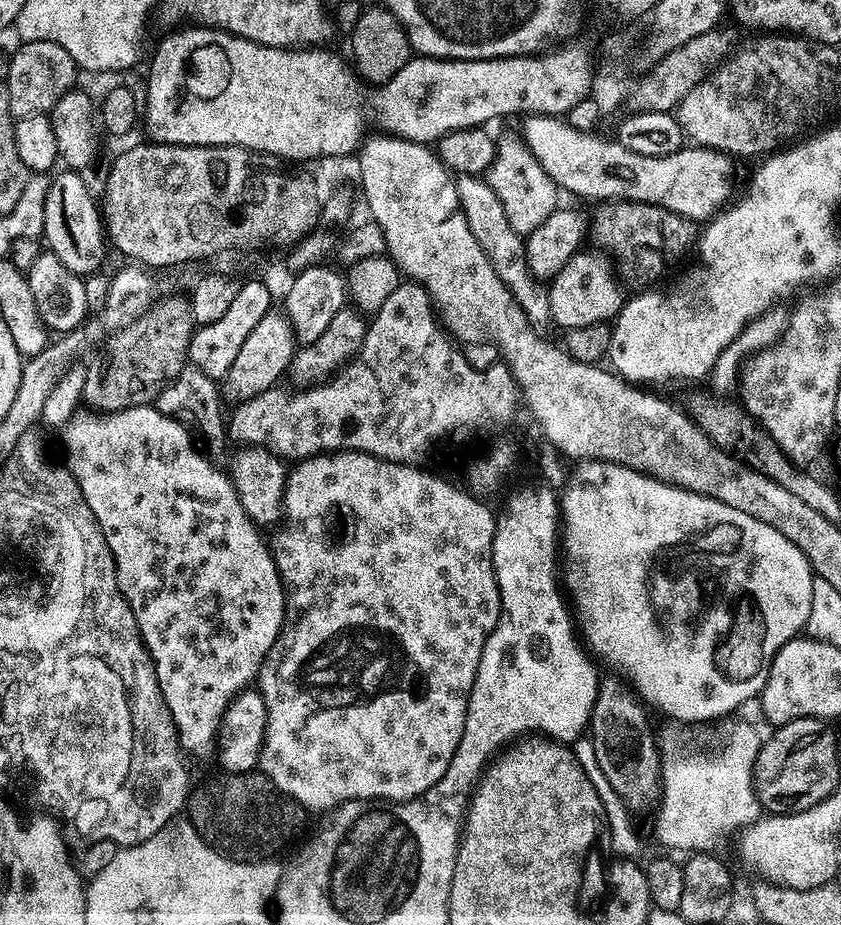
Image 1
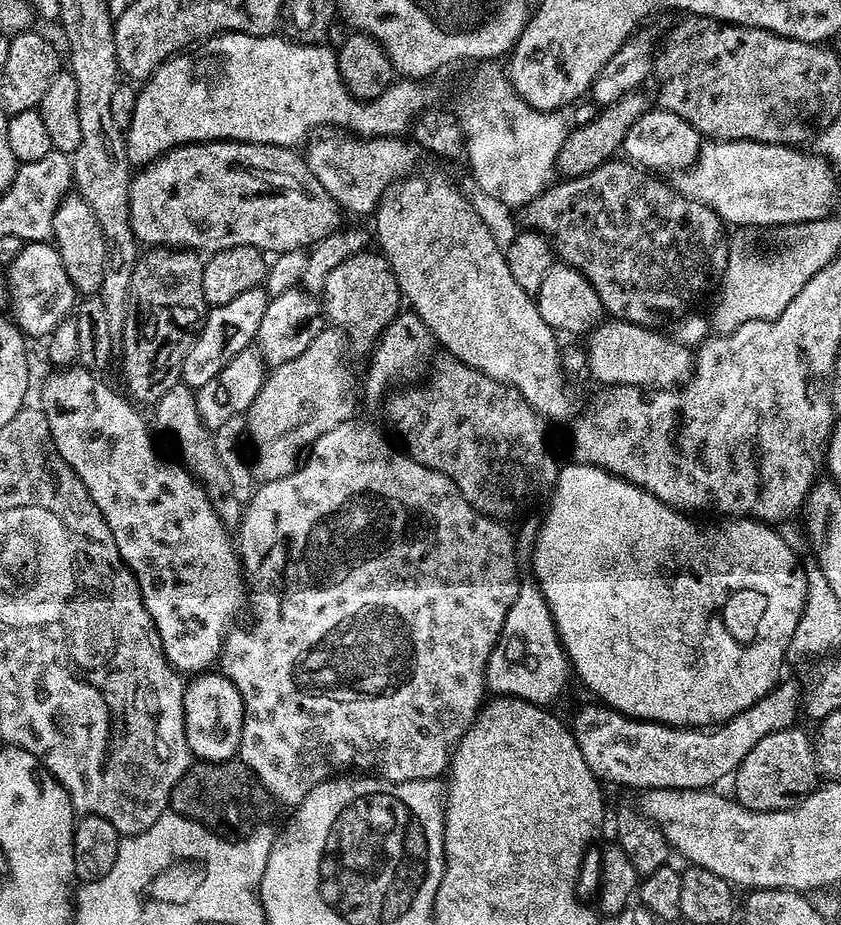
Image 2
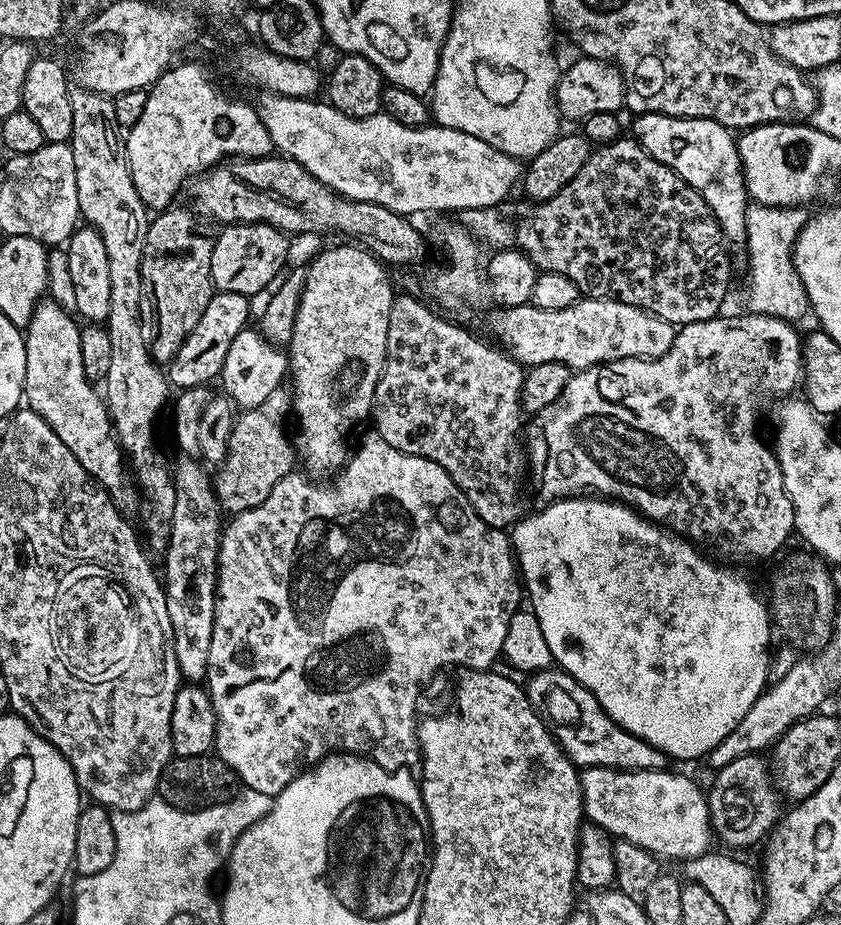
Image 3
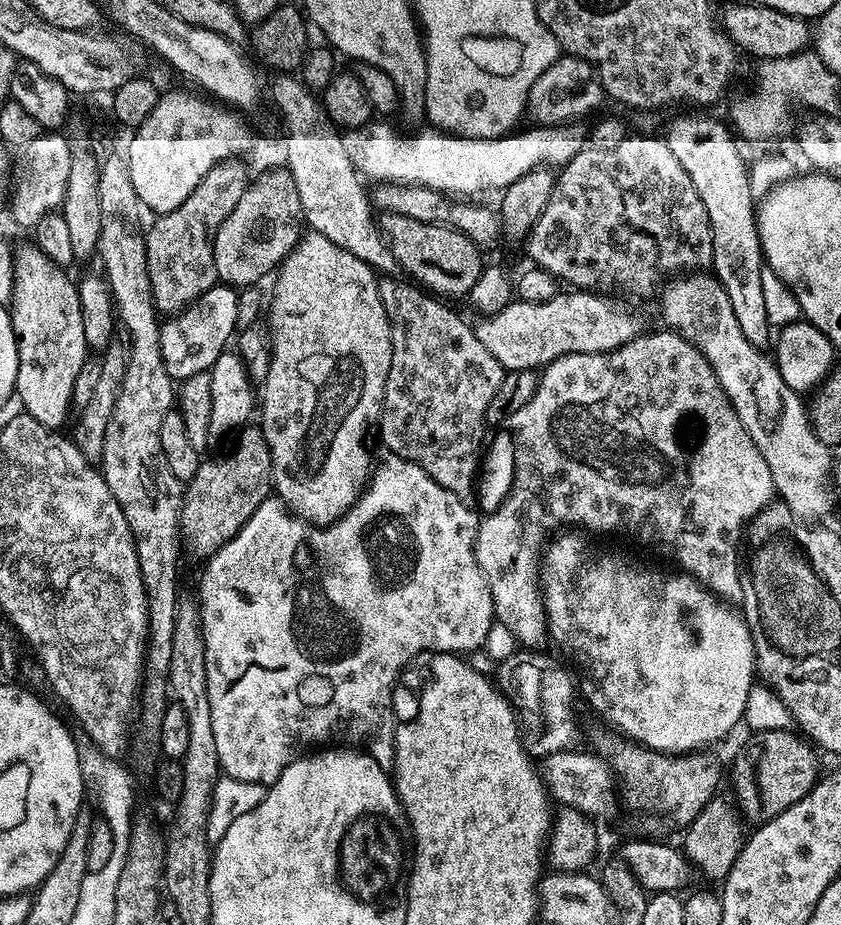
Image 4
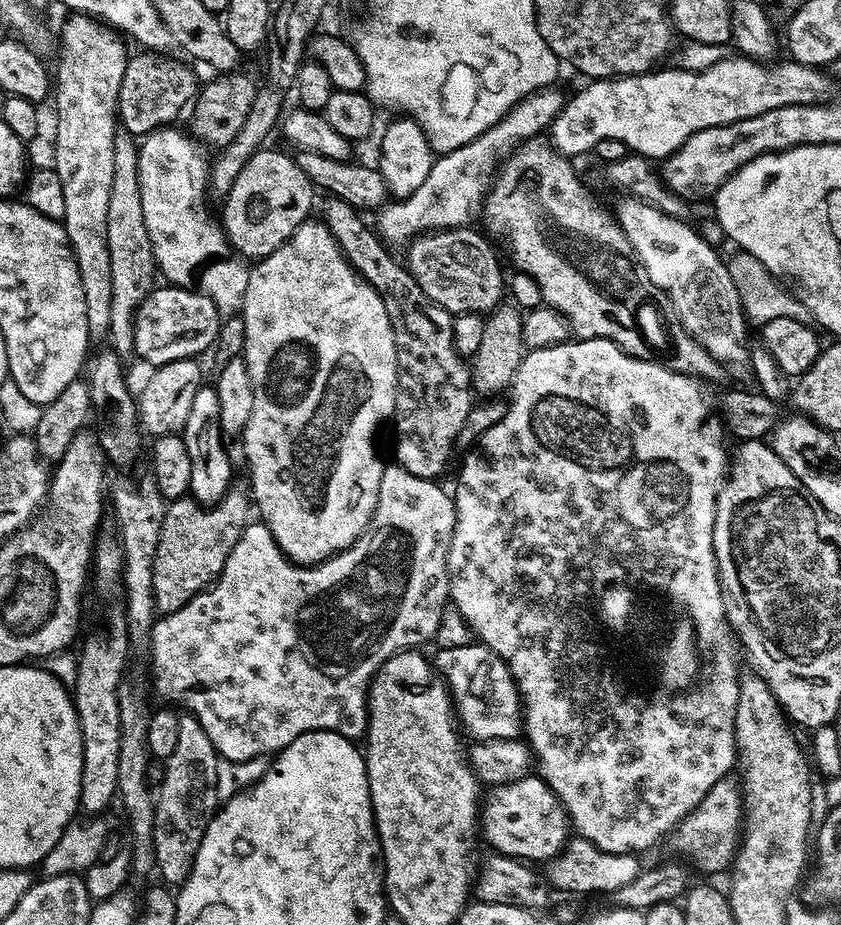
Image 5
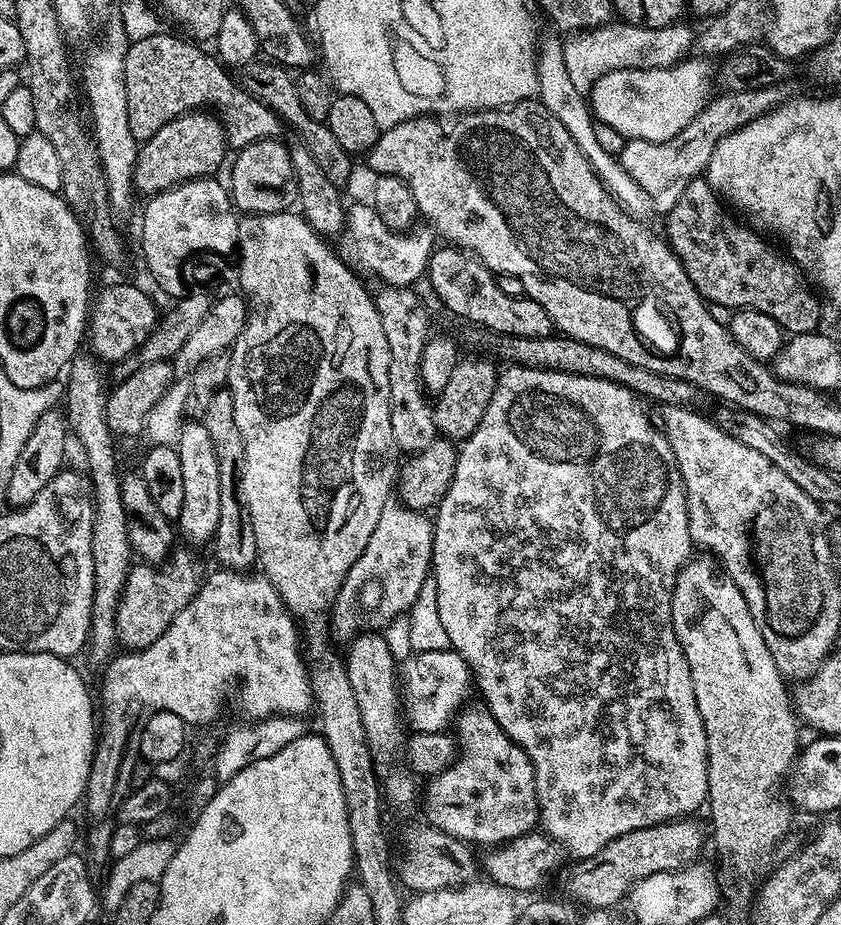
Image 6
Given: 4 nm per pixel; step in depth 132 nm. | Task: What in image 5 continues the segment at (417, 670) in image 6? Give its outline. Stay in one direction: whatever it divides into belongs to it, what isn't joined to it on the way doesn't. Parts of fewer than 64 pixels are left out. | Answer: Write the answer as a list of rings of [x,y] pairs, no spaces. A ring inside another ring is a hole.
[[[479,642],[440,648],[434,667],[448,686],[456,719],[473,741],[515,740],[522,732],[520,691],[508,669],[508,662]],[[468,731],[468,732],[467,732]]]

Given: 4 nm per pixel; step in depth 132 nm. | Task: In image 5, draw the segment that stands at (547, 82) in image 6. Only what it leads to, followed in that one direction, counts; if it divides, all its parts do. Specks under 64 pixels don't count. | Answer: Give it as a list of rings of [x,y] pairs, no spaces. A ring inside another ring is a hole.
[[[627,194],[614,207],[616,222],[620,224],[633,247],[634,254],[645,267],[650,282],[668,296],[671,311],[694,339],[721,365],[740,364],[749,359],[750,352],[744,348],[744,307],[730,278],[730,270],[725,257],[716,253],[695,227],[691,228],[687,219],[667,216],[652,204],[638,200]]]

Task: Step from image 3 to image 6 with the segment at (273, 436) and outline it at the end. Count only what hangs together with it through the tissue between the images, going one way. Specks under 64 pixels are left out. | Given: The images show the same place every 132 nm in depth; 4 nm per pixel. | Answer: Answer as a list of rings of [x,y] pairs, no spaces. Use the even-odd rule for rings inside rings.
[[[173,551],[167,561],[159,566],[153,566],[147,562],[133,563],[132,569],[128,572],[126,586],[122,592],[122,598],[118,604],[118,618],[116,619],[116,635],[119,643],[125,649],[135,650],[150,646],[150,642],[158,642],[162,634],[174,622],[177,614],[196,597],[202,585],[200,576],[200,564],[188,552]]]

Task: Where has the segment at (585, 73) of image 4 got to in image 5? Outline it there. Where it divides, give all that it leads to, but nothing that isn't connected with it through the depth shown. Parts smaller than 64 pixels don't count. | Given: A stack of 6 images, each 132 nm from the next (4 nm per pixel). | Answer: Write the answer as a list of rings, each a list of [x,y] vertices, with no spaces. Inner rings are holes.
[[[556,86],[539,88],[532,95],[518,101],[498,123],[487,128],[466,146],[437,155],[430,174],[426,182],[422,182],[417,195],[405,200],[393,199],[379,209],[380,239],[389,246],[404,246],[421,233],[443,232],[445,228],[463,228],[471,225],[472,219],[478,216],[478,205],[485,195],[486,182],[495,177],[501,161],[511,156],[521,142],[539,137],[543,128],[544,131],[551,129],[557,114],[564,109],[566,96],[558,89]]]

